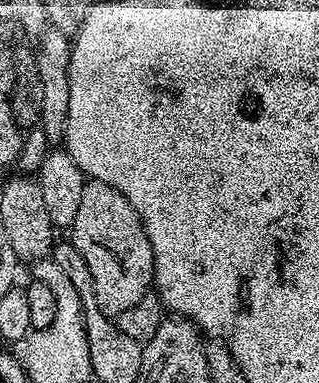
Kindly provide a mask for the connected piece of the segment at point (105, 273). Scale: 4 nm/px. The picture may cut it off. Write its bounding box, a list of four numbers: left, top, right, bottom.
[71,180,153,319]

